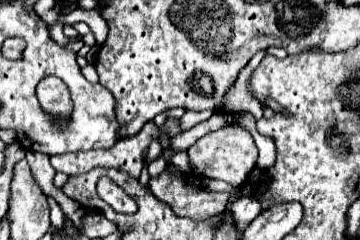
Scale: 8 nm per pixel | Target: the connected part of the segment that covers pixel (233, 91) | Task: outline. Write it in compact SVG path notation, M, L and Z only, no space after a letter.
M259 51L249 63L247 67L241 69L241 73L237 75L237 79L233 81L231 89L225 93L225 103L223 103L223 111L225 113L247 113L251 111L255 119L261 119L263 117L263 111L261 111L261 105L257 99L253 99L247 91L247 81L251 77L251 73L255 71L255 67L261 63L263 59L263 51Z

